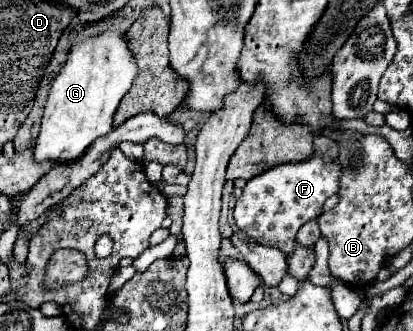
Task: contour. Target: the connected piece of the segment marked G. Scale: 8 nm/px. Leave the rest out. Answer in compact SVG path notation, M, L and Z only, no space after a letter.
M110 28L110 30L96 34L96 36L78 38L70 46L66 62L64 62L60 74L52 82L52 88L50 88L50 94L46 100L46 110L42 116L40 134L38 134L38 140L34 146L34 158L36 160L50 158L50 160L60 160L60 162L70 162L70 160L80 158L80 154L84 154L84 150L98 136L104 136L104 134L108 134L108 130L112 130L114 112L116 112L122 96L130 90L136 74L138 74L138 66L136 66L134 52L130 50L126 32Z

